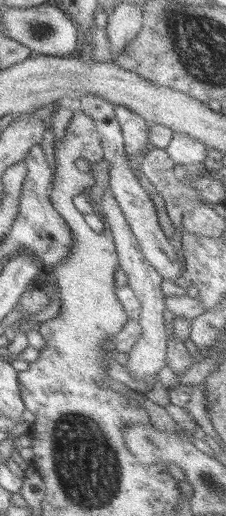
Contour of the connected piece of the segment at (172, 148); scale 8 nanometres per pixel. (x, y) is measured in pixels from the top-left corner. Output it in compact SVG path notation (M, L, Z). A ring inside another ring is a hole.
M173 132L164 151L174 165L189 169L200 166L207 159L207 149L203 144L181 133Z

